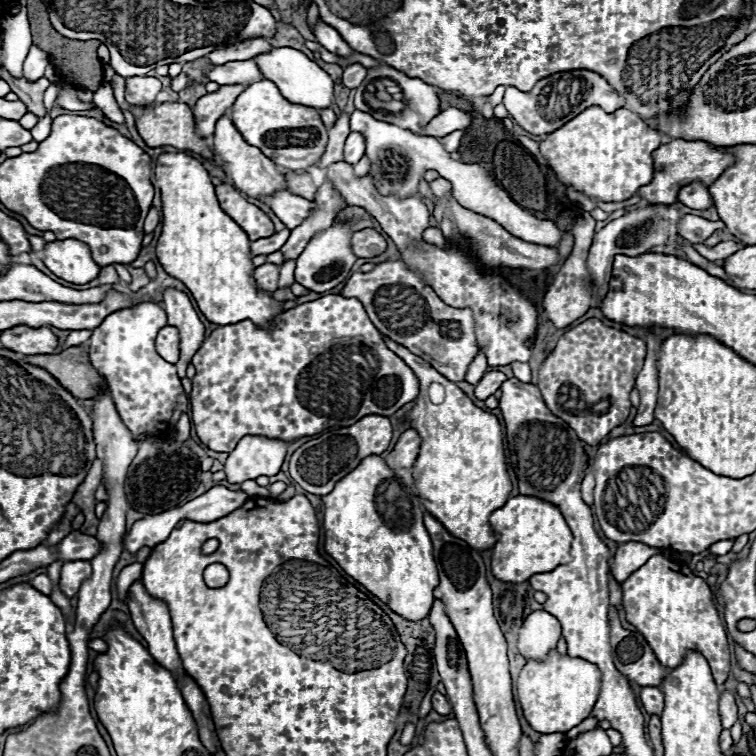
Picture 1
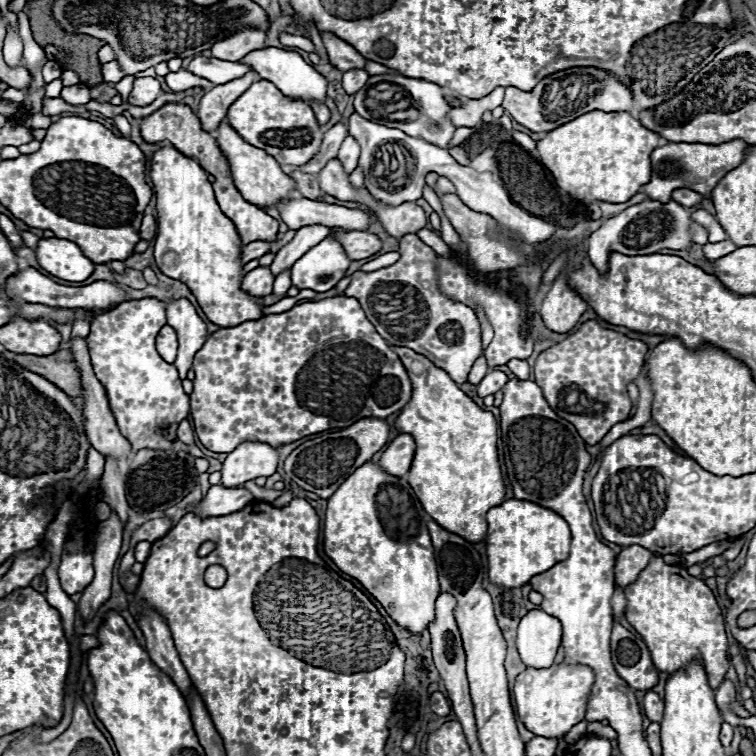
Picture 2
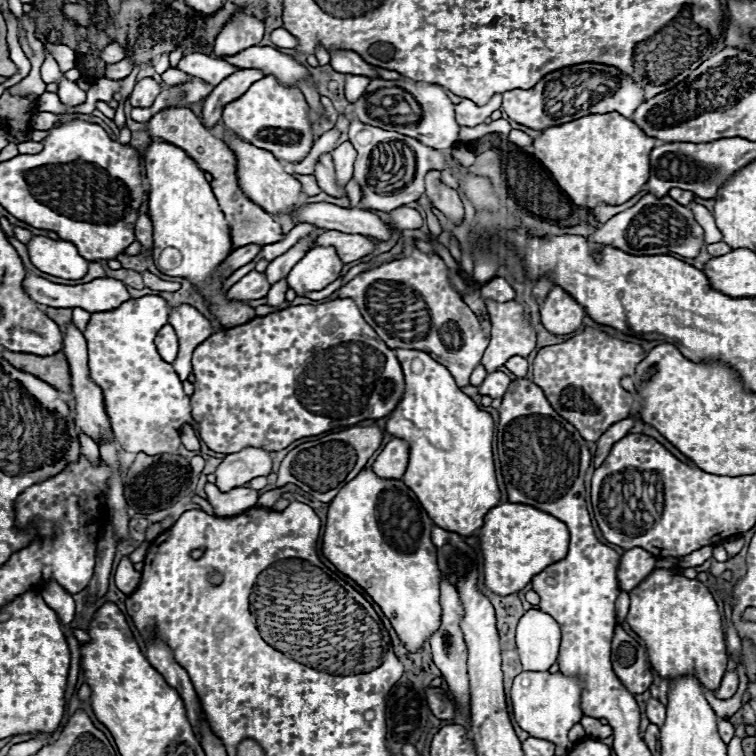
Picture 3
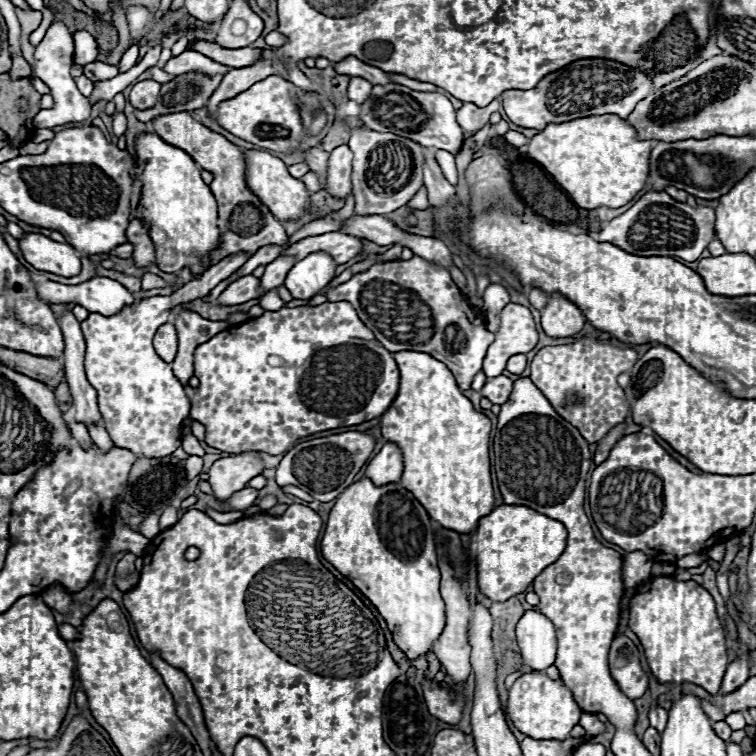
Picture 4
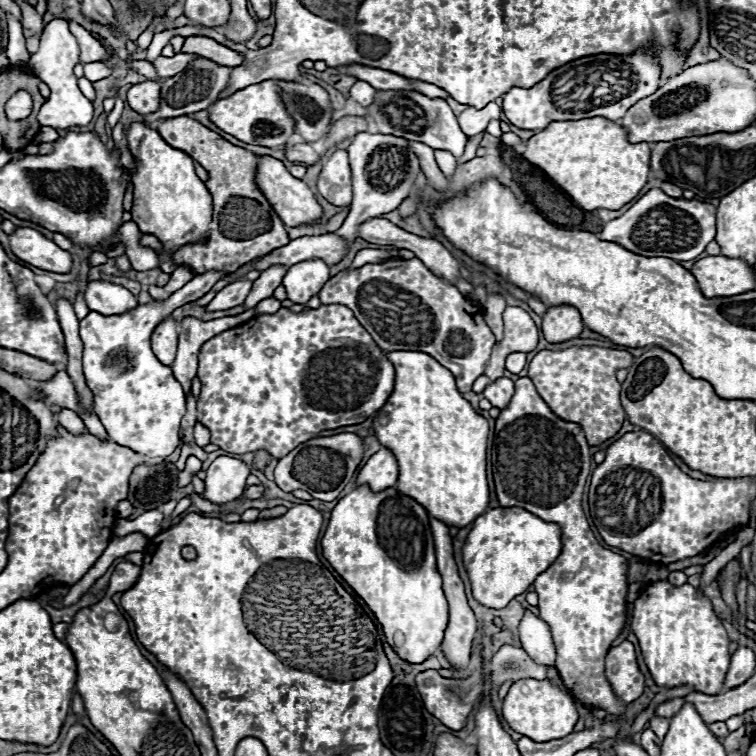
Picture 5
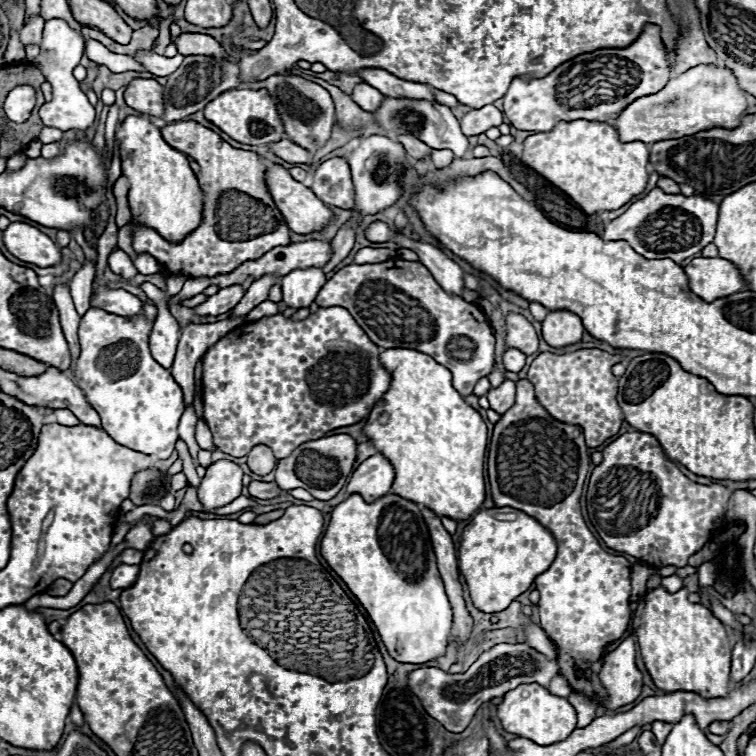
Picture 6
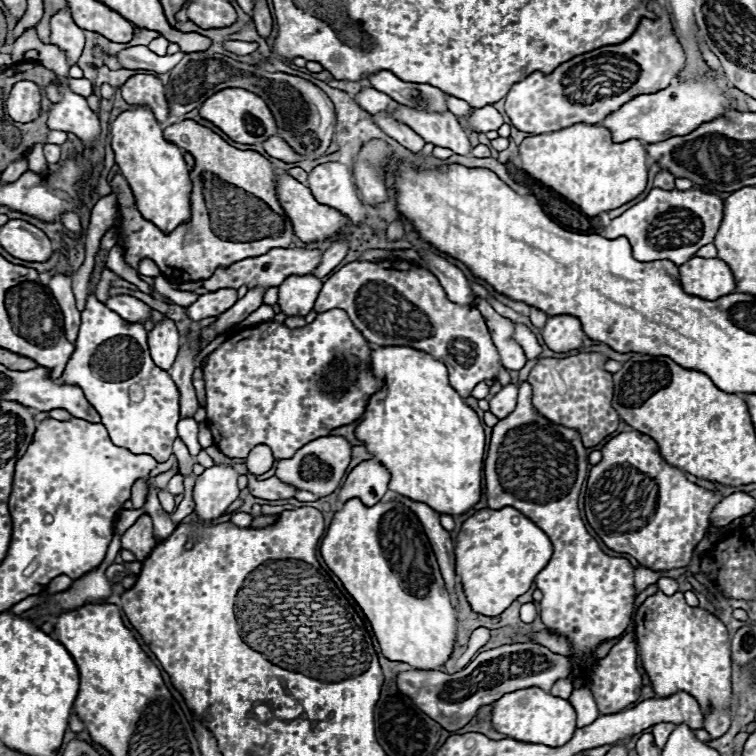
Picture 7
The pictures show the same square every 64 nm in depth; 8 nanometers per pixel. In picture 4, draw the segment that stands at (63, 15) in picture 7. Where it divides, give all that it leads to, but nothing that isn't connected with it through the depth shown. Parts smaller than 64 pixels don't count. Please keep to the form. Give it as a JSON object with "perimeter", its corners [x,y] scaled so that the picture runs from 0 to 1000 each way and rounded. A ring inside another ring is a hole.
{"perimeter":[[[74,29],[63,37],[58,53],[48,61],[48,101],[61,108],[69,119],[71,127],[71,143],[66,146],[53,146],[45,153],[45,164],[48,169],[71,169],[71,167],[82,167],[90,161],[111,161],[119,153],[119,140],[116,140],[116,130],[101,116],[98,103],[93,101],[93,90],[95,90],[95,79],[98,79],[98,53],[93,48],[93,42],[85,37],[85,32]]]}

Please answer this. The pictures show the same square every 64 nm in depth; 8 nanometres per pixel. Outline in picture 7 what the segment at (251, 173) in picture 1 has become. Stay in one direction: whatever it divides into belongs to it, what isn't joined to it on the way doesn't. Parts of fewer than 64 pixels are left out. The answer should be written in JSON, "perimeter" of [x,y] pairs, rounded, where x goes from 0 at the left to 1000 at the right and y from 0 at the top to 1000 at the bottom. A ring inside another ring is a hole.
{"perimeter":[[[370,228],[368,230],[368,238],[365,238],[365,257],[368,257],[368,267],[370,272],[376,275],[378,286],[384,288],[386,299],[389,299],[389,307],[397,317],[402,320],[415,320],[415,317],[429,317],[434,312],[442,312],[444,310],[458,310],[458,291],[452,288],[450,280],[444,280],[442,275],[431,272],[431,270],[423,270],[421,265],[415,265],[410,249],[405,249],[402,243],[397,243],[394,238],[389,238],[384,230],[378,228]]]}

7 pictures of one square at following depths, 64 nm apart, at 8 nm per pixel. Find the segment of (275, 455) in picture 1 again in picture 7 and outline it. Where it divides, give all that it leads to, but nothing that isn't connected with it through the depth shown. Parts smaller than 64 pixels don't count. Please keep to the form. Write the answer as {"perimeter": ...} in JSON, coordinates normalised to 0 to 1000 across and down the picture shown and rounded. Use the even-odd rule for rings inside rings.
{"perimeter":[[[307,616],[272,619],[262,630],[257,643],[259,680],[265,688],[280,688],[296,680],[296,675],[315,659],[315,624]]]}

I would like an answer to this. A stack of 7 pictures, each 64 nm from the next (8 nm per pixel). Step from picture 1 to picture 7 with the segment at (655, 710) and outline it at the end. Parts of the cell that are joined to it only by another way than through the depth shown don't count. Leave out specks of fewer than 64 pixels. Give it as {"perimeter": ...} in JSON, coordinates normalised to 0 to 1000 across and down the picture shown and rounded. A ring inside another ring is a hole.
{"perimeter":[[[873,955],[873,958],[865,958],[860,966],[865,971],[865,979],[868,979],[868,987],[870,989],[878,989],[884,974],[889,971],[889,966],[894,963],[894,958],[881,958],[881,955]]]}

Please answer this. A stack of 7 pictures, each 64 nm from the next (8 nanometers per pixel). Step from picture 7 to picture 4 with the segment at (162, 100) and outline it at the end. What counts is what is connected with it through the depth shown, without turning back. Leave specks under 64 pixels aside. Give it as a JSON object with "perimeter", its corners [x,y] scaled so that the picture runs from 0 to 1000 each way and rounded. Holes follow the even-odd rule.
{"perimeter":[[[188,106],[183,111],[175,114],[172,119],[172,138],[183,146],[193,146],[193,143],[201,143],[206,138],[206,130],[209,130],[209,122],[212,122],[212,114],[209,108],[204,106]]]}

